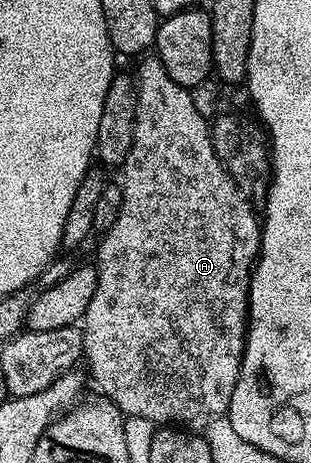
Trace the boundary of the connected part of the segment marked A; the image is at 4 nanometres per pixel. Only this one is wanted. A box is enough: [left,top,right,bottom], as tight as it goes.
[83,56,261,428]

